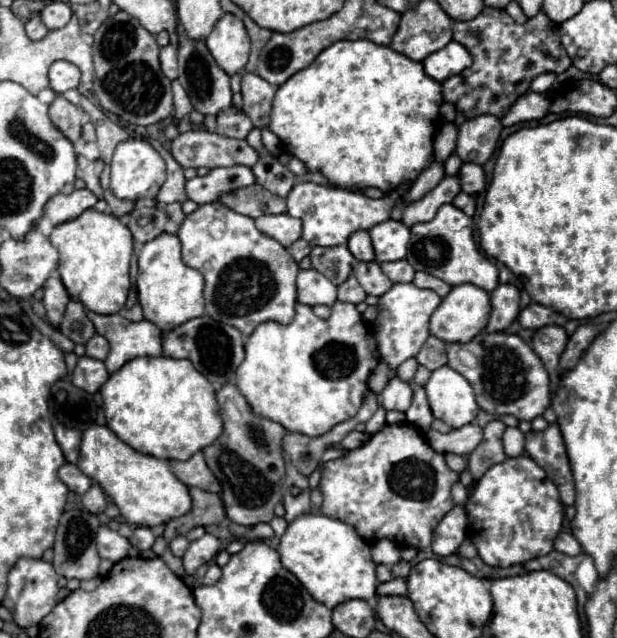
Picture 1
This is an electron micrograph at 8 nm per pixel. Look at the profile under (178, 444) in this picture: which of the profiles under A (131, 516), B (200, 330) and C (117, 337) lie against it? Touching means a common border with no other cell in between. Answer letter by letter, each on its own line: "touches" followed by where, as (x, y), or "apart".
A: touches (132, 446)
B: touches (193, 365)
C: touches (133, 358)

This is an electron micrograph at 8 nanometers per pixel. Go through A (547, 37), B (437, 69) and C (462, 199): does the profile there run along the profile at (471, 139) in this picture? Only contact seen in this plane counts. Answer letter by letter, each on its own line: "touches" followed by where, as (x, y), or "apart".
A: touches (483, 114)
B: apart
C: apart

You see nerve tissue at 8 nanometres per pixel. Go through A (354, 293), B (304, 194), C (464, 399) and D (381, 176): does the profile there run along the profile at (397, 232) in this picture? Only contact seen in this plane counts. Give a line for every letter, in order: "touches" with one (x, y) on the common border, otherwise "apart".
A: apart
B: touches (378, 223)
C: apart
D: apart

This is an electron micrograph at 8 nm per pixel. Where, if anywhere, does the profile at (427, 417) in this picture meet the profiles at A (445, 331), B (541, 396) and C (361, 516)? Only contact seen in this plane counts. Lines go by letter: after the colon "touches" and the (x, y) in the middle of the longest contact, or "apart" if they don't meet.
A: apart
B: apart
C: touches (415, 427)

